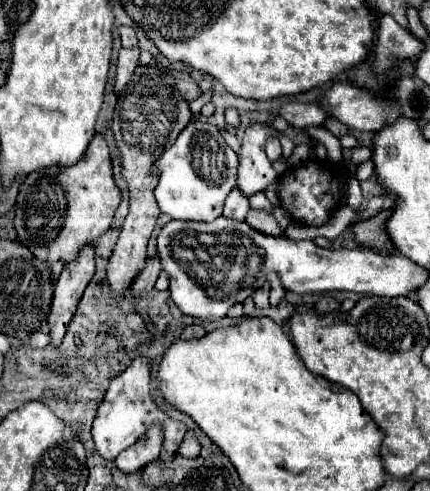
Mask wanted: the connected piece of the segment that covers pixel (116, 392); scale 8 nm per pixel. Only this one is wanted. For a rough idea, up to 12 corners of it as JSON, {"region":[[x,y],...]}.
{"region":[[145,355],[111,381],[93,423],[99,455],[113,461],[155,421],[163,459],[187,431],[151,395]]}

